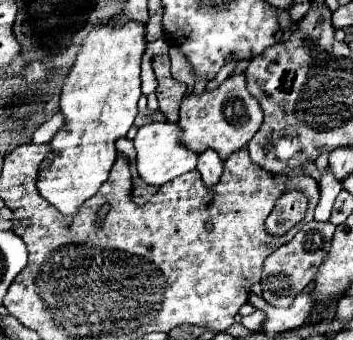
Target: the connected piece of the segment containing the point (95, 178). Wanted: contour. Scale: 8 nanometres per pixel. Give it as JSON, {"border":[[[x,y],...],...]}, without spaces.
{"border":[[[116,17],[110,19],[108,23],[102,23],[82,43],[70,73],[64,77],[62,95],[60,95],[60,113],[64,117],[64,125],[50,141],[50,153],[40,165],[40,175],[36,183],[40,195],[64,215],[76,215],[80,205],[86,199],[90,199],[100,189],[100,185],[108,179],[110,169],[118,157],[114,143],[116,139],[126,137],[128,129],[134,123],[134,117],[138,113],[136,105],[142,95],[140,93],[140,61],[146,49],[144,29],[146,25],[136,21],[120,25]]]}

